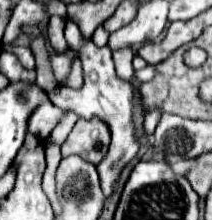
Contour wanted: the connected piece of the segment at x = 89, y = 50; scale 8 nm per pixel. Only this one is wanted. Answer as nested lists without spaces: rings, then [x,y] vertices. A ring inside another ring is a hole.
[[[67,19],[67,25],[65,25],[65,39],[67,39],[69,47],[79,51],[85,83],[81,89],[69,89],[69,87],[59,89],[57,87],[55,91],[49,93],[49,101],[65,111],[77,113],[83,119],[99,117],[103,123],[109,125],[111,145],[109,145],[107,155],[103,157],[103,161],[97,165],[97,173],[101,179],[103,195],[111,197],[111,193],[115,191],[115,185],[119,183],[123,167],[139,153],[139,147],[141,147],[139,135],[137,135],[137,129],[133,123],[133,85],[129,81],[123,81],[117,77],[115,65],[113,65],[113,55],[111,55],[109,47],[95,47],[91,41],[83,41],[77,23],[71,19]]]

